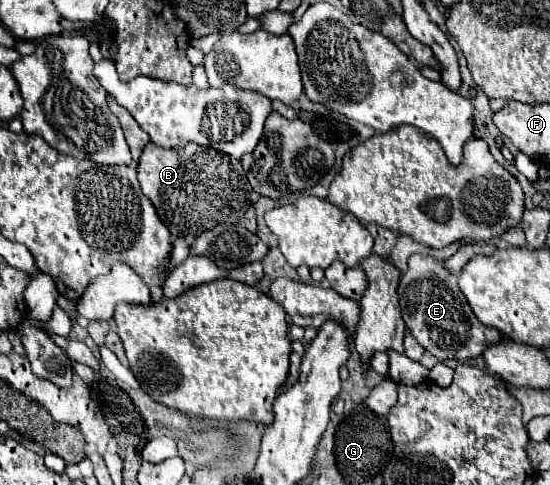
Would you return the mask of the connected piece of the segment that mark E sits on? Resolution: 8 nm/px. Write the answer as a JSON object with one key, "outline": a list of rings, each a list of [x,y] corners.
{"outline":[[[413,254],[409,256],[407,266],[409,268],[401,276],[397,288],[403,320],[407,330],[429,354],[447,362],[467,362],[469,358],[481,356],[485,348],[503,340],[501,332],[477,320],[465,294],[457,286],[457,274],[449,272],[443,262],[425,254]]]}

